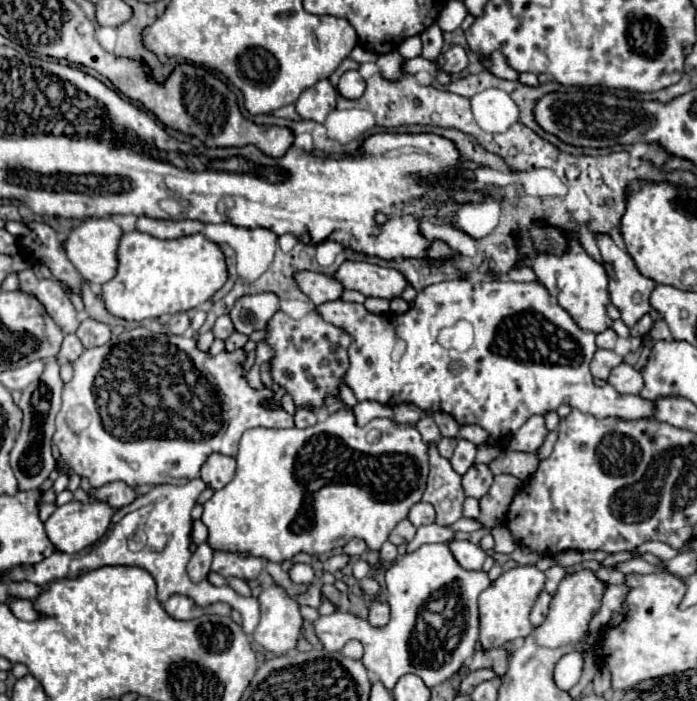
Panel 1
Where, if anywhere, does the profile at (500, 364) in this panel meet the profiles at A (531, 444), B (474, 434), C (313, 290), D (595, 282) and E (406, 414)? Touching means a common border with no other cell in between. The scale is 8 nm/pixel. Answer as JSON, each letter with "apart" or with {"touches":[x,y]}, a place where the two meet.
{"A":{"touches":[524,423]},"B":{"touches":[481,426]},"C":{"touches":[328,301]},"D":{"touches":[565,309]},"E":{"touches":[414,405]}}

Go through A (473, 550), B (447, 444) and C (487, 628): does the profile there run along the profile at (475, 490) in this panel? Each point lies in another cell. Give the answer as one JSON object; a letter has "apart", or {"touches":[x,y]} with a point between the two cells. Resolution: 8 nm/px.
{"A":"apart","B":"apart","C":"apart"}

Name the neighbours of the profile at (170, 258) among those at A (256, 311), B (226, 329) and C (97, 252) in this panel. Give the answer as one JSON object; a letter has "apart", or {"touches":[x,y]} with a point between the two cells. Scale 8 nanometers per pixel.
{"A":"apart","B":"apart","C":{"touches":[118,261]}}

